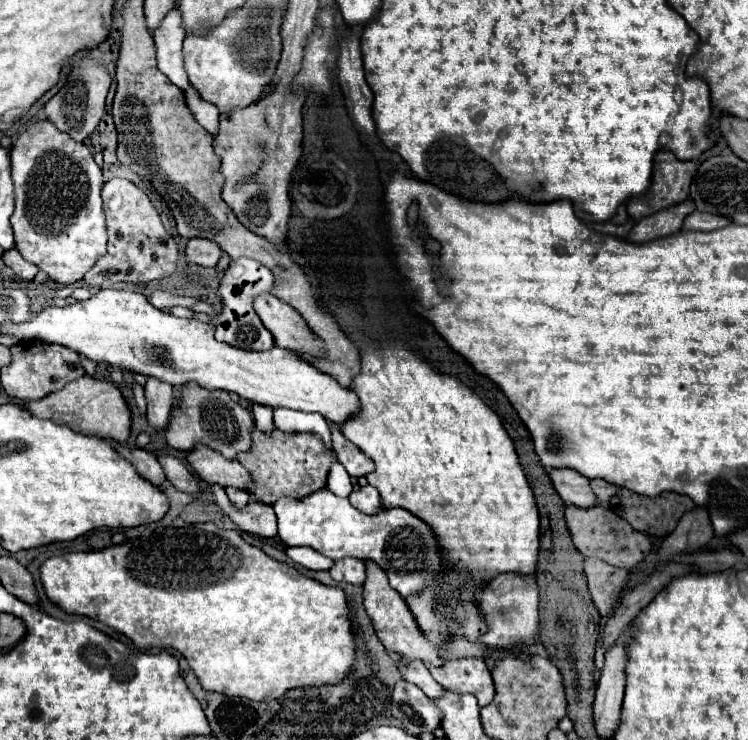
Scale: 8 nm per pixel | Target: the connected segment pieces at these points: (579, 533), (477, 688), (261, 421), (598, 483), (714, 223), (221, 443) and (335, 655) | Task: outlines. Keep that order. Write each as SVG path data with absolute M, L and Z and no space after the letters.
M567 506L565 520L571 532L573 544L583 556L595 556L599 560L605 560L611 566L631 570L651 552L651 538L645 532L637 532L635 528L631 528L631 524L627 524L621 516L617 516L609 508L593 506L585 510L577 506Z
M451 658L441 668L431 666L429 672L443 688L473 694L479 706L487 706L493 700L495 686L485 658Z
M253 404L253 416L259 430L269 432L273 428L273 408L267 408L263 404Z
M591 480L591 488L593 488L593 492L601 504L609 502L611 496L617 492L617 488L613 484L607 484L605 480Z
M695 210L693 214L689 214L683 222L683 230L701 230L701 232L709 232L709 230L717 230L727 226L729 220L723 216L715 216L709 212L699 212Z
M185 384L177 406L173 408L171 420L165 428L165 440L169 446L189 452L195 442L203 442L215 448L229 460L235 460L239 452L247 452L251 448L251 428L253 416L239 402L233 402L229 392L223 390L205 390L199 384Z
M213 522L205 524L191 524L181 528L181 536L169 536L163 540L163 544L139 544L139 542L125 542L119 546L111 546L105 550L97 552L77 552L77 554L65 554L65 556L55 556L49 558L41 566L41 580L47 596L59 604L65 612L69 614L83 614L93 620L101 620L107 626L113 626L121 634L133 640L133 644L141 650L147 648L173 648L179 650L193 672L197 674L201 686L211 692L221 692L227 696L245 696L255 702L267 702L267 700L277 700L291 688L305 688L305 686L319 686L319 684L337 684L347 676L353 668L355 662L355 640L353 640L353 628L351 628L351 616L347 608L347 598L345 592L337 586L325 586L313 578L307 578L299 574L295 568L277 562L275 558L267 556L261 548L247 544L237 530L221 530Z

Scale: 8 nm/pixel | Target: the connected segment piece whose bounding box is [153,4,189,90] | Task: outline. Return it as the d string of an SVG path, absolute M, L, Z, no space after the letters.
M171 8L171 12L163 18L163 24L153 32L155 48L157 48L157 68L181 90L189 88L189 80L183 68L181 44L185 38L183 20L179 16L179 8Z

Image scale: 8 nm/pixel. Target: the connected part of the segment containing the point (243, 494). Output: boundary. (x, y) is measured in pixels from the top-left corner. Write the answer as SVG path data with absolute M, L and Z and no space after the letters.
M229 486L229 488L225 488L225 492L227 492L229 500L235 504L235 508L245 508L251 500L251 494L247 490L239 490L239 488Z

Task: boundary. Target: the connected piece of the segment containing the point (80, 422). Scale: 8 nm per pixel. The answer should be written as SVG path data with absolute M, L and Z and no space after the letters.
M83 376L75 382L69 382L63 390L53 392L41 400L25 404L29 412L37 418L47 418L59 424L71 426L75 432L95 434L99 438L113 438L117 442L127 442L131 434L131 412L129 406L119 392L119 388L109 380L95 380L91 376Z

